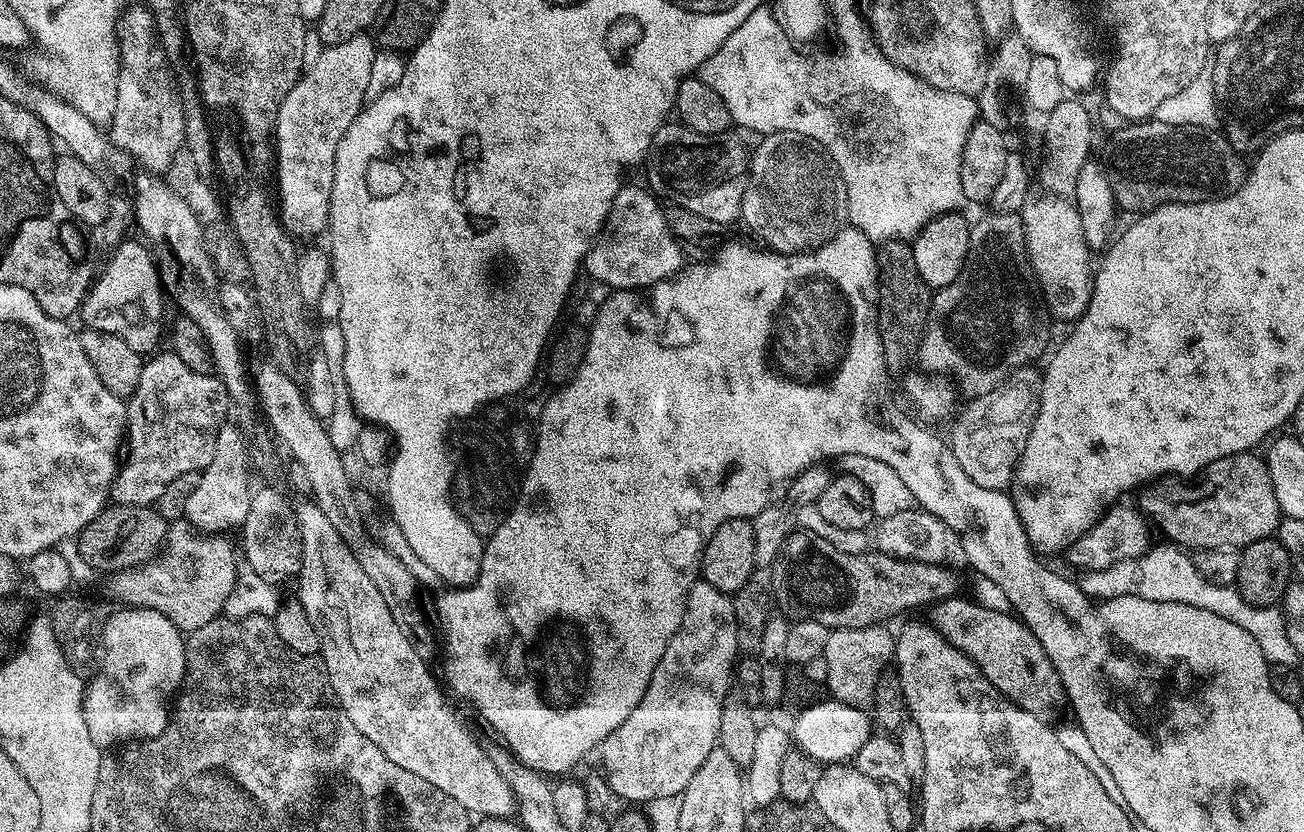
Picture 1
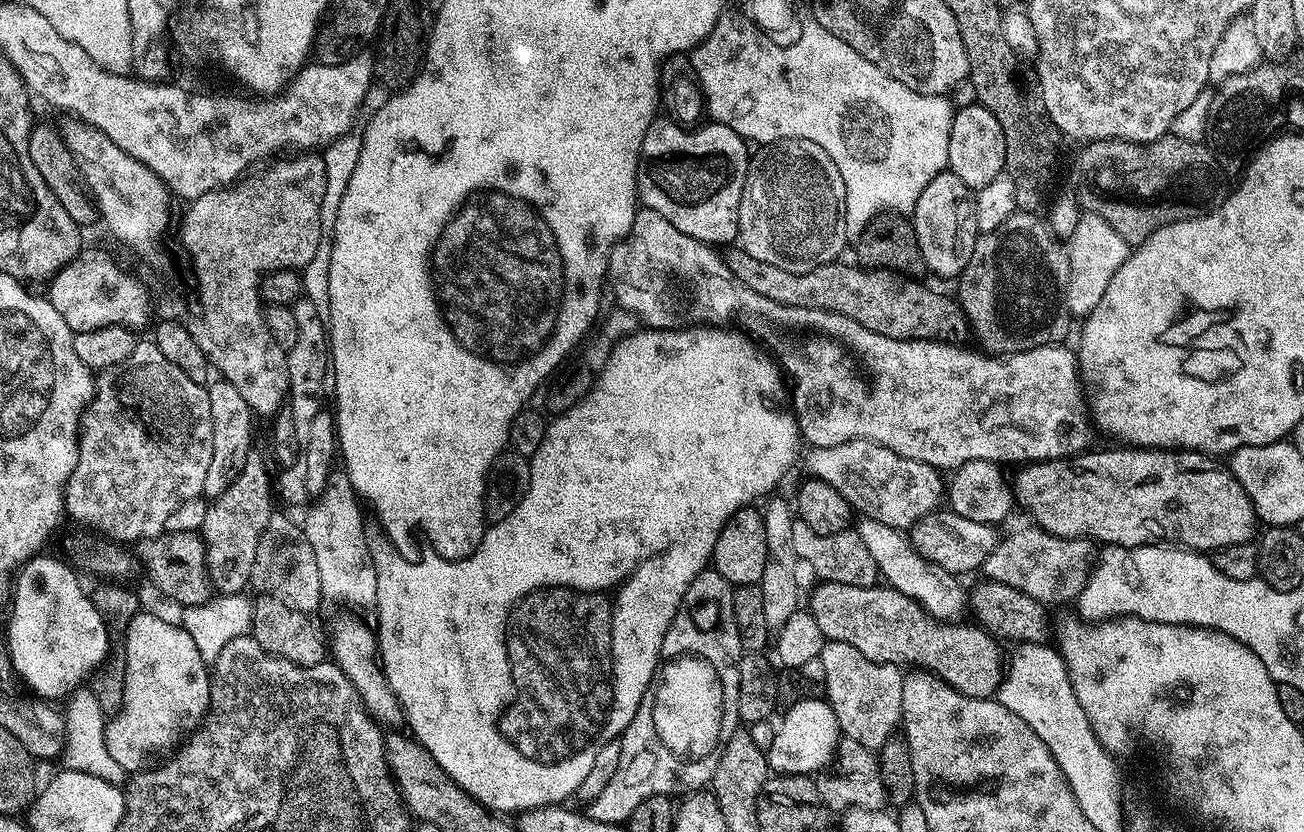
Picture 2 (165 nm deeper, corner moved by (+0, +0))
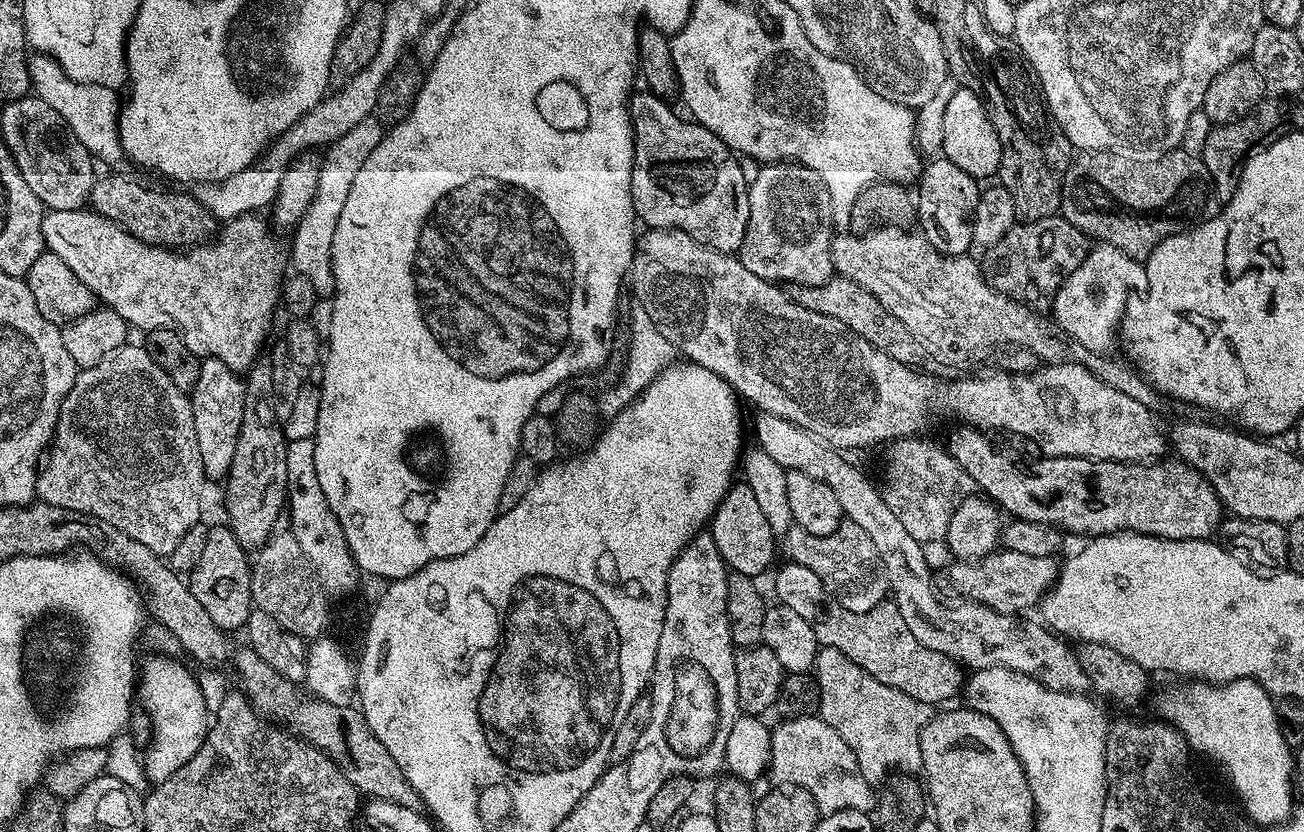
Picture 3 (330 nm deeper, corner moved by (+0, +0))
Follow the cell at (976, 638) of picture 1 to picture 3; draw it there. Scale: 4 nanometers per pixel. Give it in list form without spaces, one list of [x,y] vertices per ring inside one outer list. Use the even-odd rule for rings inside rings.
[[[795,562],[787,563],[775,569],[775,599],[810,622],[817,645],[842,650],[850,662],[858,662],[862,670],[874,674],[878,682],[886,682],[886,686],[894,686],[894,690],[910,694],[910,698],[917,700],[921,706],[940,704],[963,689],[965,669],[946,654],[938,654],[938,650],[922,646],[922,642],[910,634],[910,626],[906,626],[894,602],[879,604],[874,606],[874,610],[851,612],[834,602],[814,570]]]

